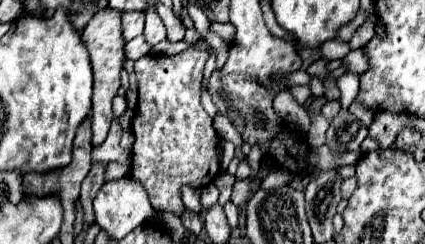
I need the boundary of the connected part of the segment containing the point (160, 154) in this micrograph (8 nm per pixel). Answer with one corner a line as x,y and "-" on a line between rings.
189,48
175,56
149,54
135,62
139,102
131,120
135,144
129,176
145,186
149,202
157,212
173,212
175,216
181,216
185,212
181,188
203,188
211,184
221,172
217,158
219,136
199,102
207,58
207,52

